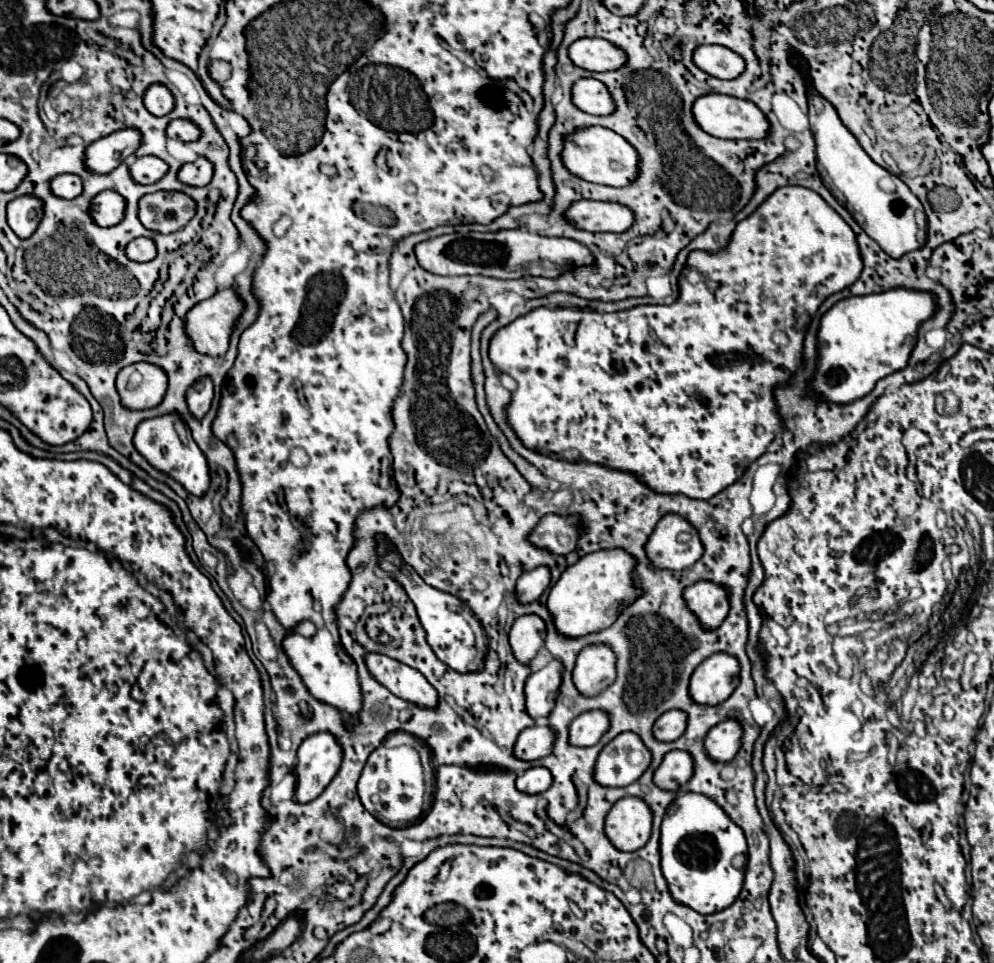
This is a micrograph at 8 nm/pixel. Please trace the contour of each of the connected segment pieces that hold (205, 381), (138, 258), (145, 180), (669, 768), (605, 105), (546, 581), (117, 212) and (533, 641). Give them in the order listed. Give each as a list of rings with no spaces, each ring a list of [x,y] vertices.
[[[200,378],[186,390],[186,404],[194,418],[200,420],[208,412],[210,404],[212,404],[212,396],[214,396],[214,390],[212,390],[210,378]]]
[[[136,238],[126,244],[124,252],[134,262],[150,262],[156,256],[156,246],[148,238]]]
[[[142,156],[136,158],[134,164],[130,162],[130,176],[136,184],[154,184],[158,182],[168,170],[168,164],[156,156]]]
[[[682,750],[668,752],[654,772],[654,784],[660,790],[678,790],[688,778],[692,778],[692,756]]]
[[[580,78],[574,82],[572,102],[578,110],[596,116],[604,116],[614,110],[612,96],[608,94],[606,86],[594,78]]]
[[[546,566],[534,568],[518,578],[516,598],[520,604],[530,604],[538,600],[548,586],[550,586],[550,570]]]
[[[112,190],[96,194],[90,202],[90,216],[98,226],[114,226],[124,218],[124,198]]]
[[[534,614],[518,618],[510,630],[510,646],[520,664],[530,664],[546,638],[546,626]]]

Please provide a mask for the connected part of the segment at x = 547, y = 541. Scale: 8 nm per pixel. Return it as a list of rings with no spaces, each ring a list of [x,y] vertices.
[[[548,514],[540,518],[536,528],[528,534],[528,542],[550,554],[566,556],[576,548],[576,538],[580,536],[580,518],[560,518],[558,514]]]

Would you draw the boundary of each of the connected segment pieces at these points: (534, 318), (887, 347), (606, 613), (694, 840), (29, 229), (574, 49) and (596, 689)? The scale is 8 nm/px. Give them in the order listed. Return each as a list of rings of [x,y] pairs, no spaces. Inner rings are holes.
[[[782,186],[774,190],[748,218],[738,222],[734,228],[728,246],[722,252],[704,252],[704,250],[692,250],[688,254],[684,272],[678,278],[678,290],[680,296],[674,304],[670,306],[660,306],[660,304],[646,304],[646,306],[636,306],[630,310],[620,310],[620,312],[596,312],[590,308],[534,308],[532,312],[516,318],[512,324],[500,328],[492,338],[490,338],[490,360],[496,368],[496,374],[508,374],[516,380],[518,388],[512,392],[512,400],[506,406],[506,420],[520,438],[520,442],[536,452],[548,454],[548,456],[560,456],[564,460],[564,454],[572,454],[574,458],[568,458],[570,462],[590,462],[590,464],[600,464],[612,470],[622,470],[638,476],[640,482],[644,482],[650,490],[658,494],[684,494],[688,498],[698,498],[706,500],[718,494],[720,490],[728,488],[734,484],[740,474],[756,460],[760,458],[772,438],[784,430],[784,424],[776,412],[772,388],[774,384],[784,384],[794,370],[800,368],[802,364],[802,340],[804,334],[798,332],[796,318],[804,312],[810,316],[818,310],[818,306],[834,292],[840,292],[848,288],[856,278],[860,276],[862,270],[862,258],[860,250],[856,246],[856,236],[852,234],[852,228],[820,198],[820,194],[804,188],[804,186]],[[574,322],[576,324],[576,334],[574,334],[574,344],[566,346],[562,336],[564,336],[564,324]],[[774,332],[784,332],[790,338],[790,344],[786,346],[776,346],[772,340]]]
[[[888,290],[836,302],[820,318],[818,368],[808,382],[808,392],[822,402],[848,404],[870,394],[880,378],[902,370],[916,344],[918,326],[936,310],[932,298],[932,294],[916,294],[916,290]]]
[[[598,550],[578,558],[576,564],[562,572],[550,590],[546,606],[554,616],[554,626],[560,636],[580,638],[608,628],[618,618],[620,608],[632,602],[636,594],[640,590],[632,586],[632,558],[624,550]]]
[[[686,792],[668,806],[660,834],[660,864],[668,890],[678,904],[700,914],[728,908],[738,898],[744,882],[744,870],[736,868],[732,860],[746,850],[744,832],[710,798]]]
[[[20,196],[12,202],[8,202],[8,206],[6,206],[8,226],[22,240],[30,238],[34,234],[34,230],[38,228],[38,222],[40,222],[40,214],[42,214],[42,202],[38,198]]]
[[[578,38],[568,46],[570,60],[590,72],[618,70],[624,66],[624,52],[604,38]]]
[[[586,646],[572,670],[572,682],[582,696],[596,696],[616,678],[616,656],[608,646]]]

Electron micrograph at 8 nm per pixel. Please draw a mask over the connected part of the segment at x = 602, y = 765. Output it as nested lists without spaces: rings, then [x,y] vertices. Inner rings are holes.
[[[624,732],[608,742],[596,758],[594,780],[606,788],[620,788],[636,782],[648,768],[652,756],[638,734]]]

